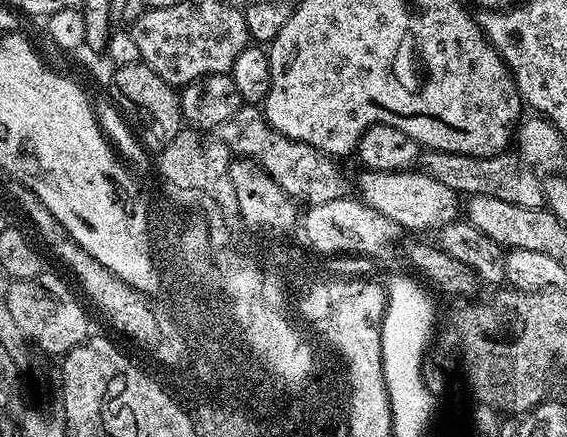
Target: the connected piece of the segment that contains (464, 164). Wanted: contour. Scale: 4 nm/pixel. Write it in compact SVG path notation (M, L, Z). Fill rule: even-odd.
M426 150L420 156L421 171L428 173L436 182L444 182L448 190L463 197L487 196L512 202L512 206L542 208L543 197L540 176L521 156L509 151L499 152L497 156L469 156L459 152L435 152Z

